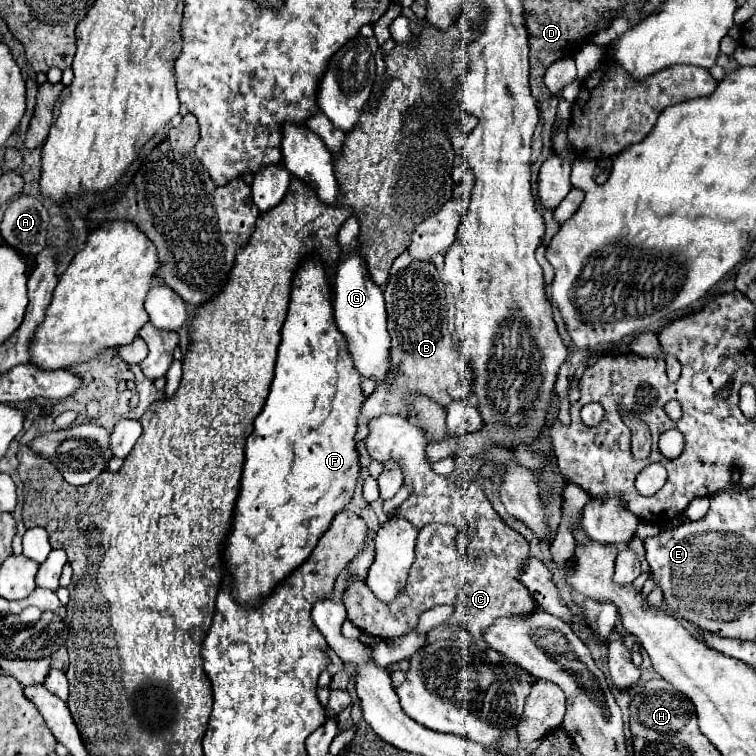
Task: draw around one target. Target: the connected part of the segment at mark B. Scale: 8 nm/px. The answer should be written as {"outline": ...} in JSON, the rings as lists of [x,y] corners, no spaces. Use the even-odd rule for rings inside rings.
{"outline":[[[411,263],[403,271],[395,273],[389,277],[385,285],[385,305],[387,305],[387,329],[391,335],[391,351],[389,351],[389,381],[385,385],[377,385],[377,389],[367,397],[363,411],[359,415],[359,431],[355,436],[357,441],[357,451],[360,457],[361,467],[365,469],[371,462],[371,457],[365,457],[365,438],[369,435],[369,421],[373,417],[381,417],[385,413],[389,415],[403,415],[403,417],[415,417],[413,405],[407,403],[407,397],[411,393],[419,393],[429,397],[431,401],[437,401],[443,409],[447,409],[449,401],[455,399],[465,399],[471,393],[471,373],[467,367],[467,361],[457,353],[455,347],[455,337],[449,325],[449,311],[447,311],[447,301],[445,301],[445,283],[441,281],[437,269],[433,263]]]}

